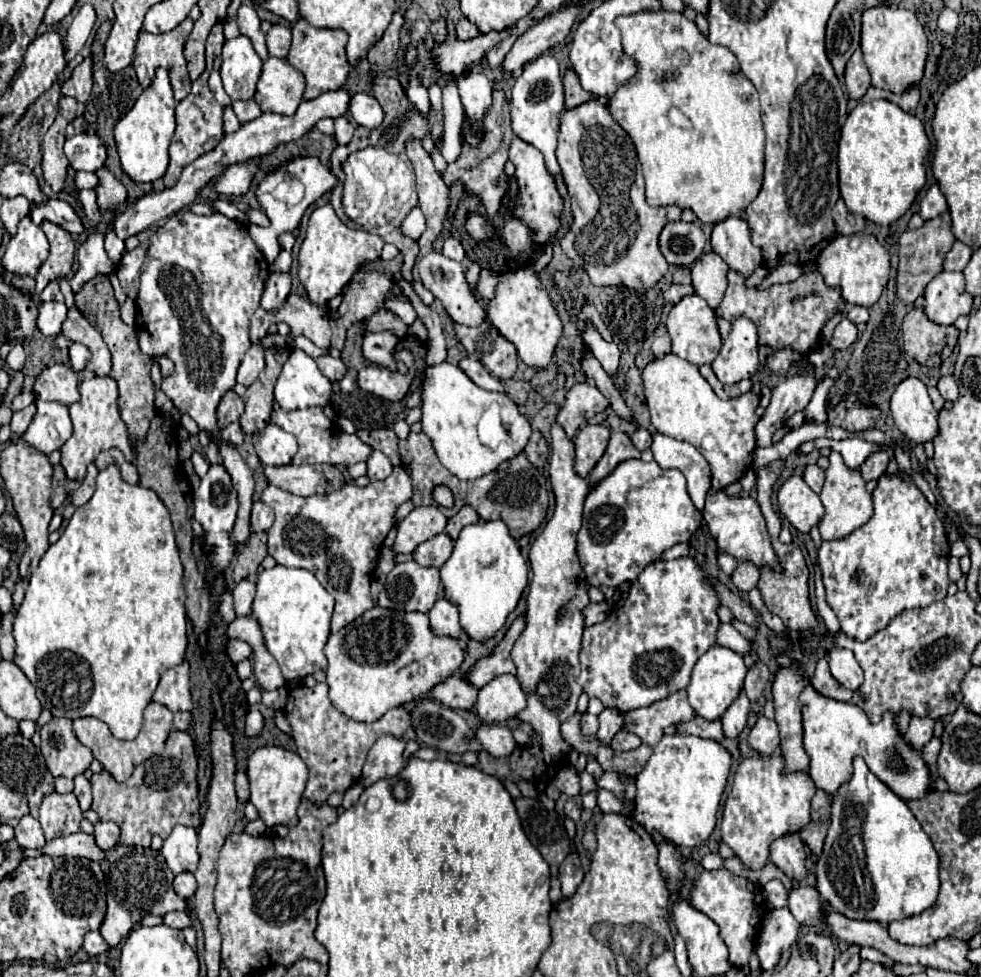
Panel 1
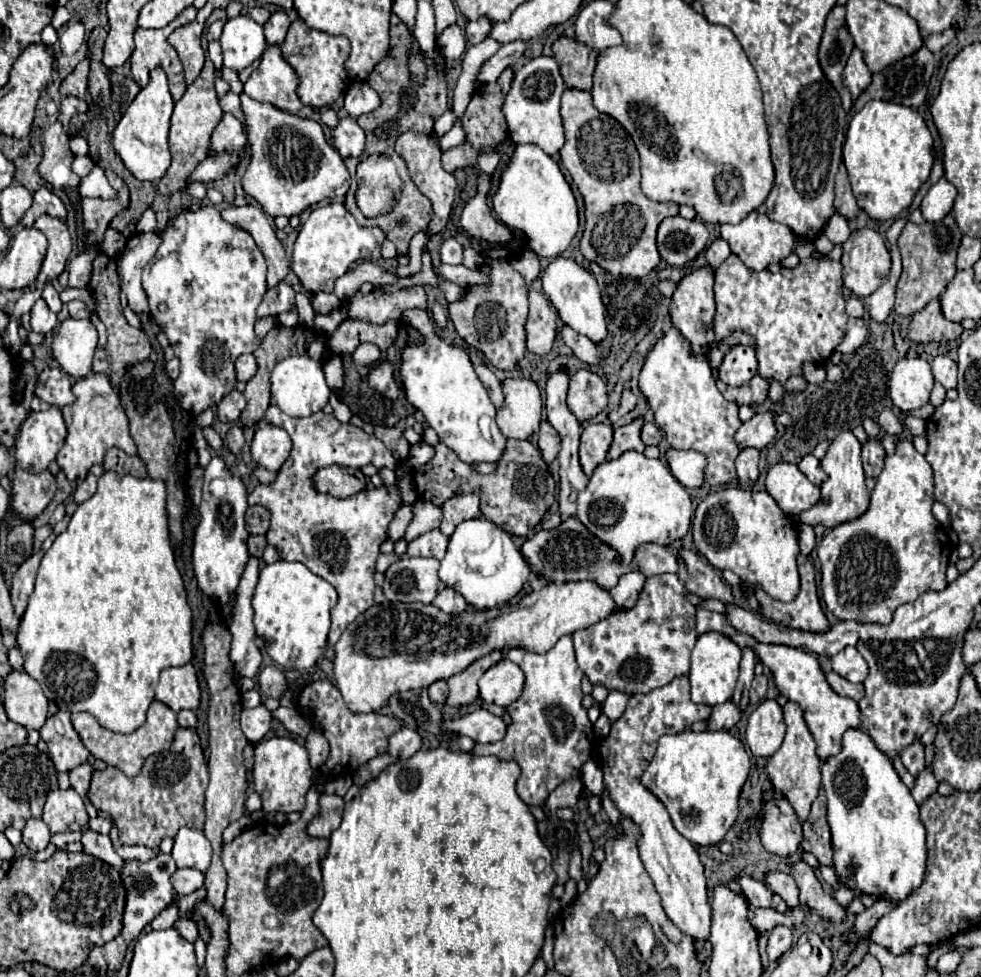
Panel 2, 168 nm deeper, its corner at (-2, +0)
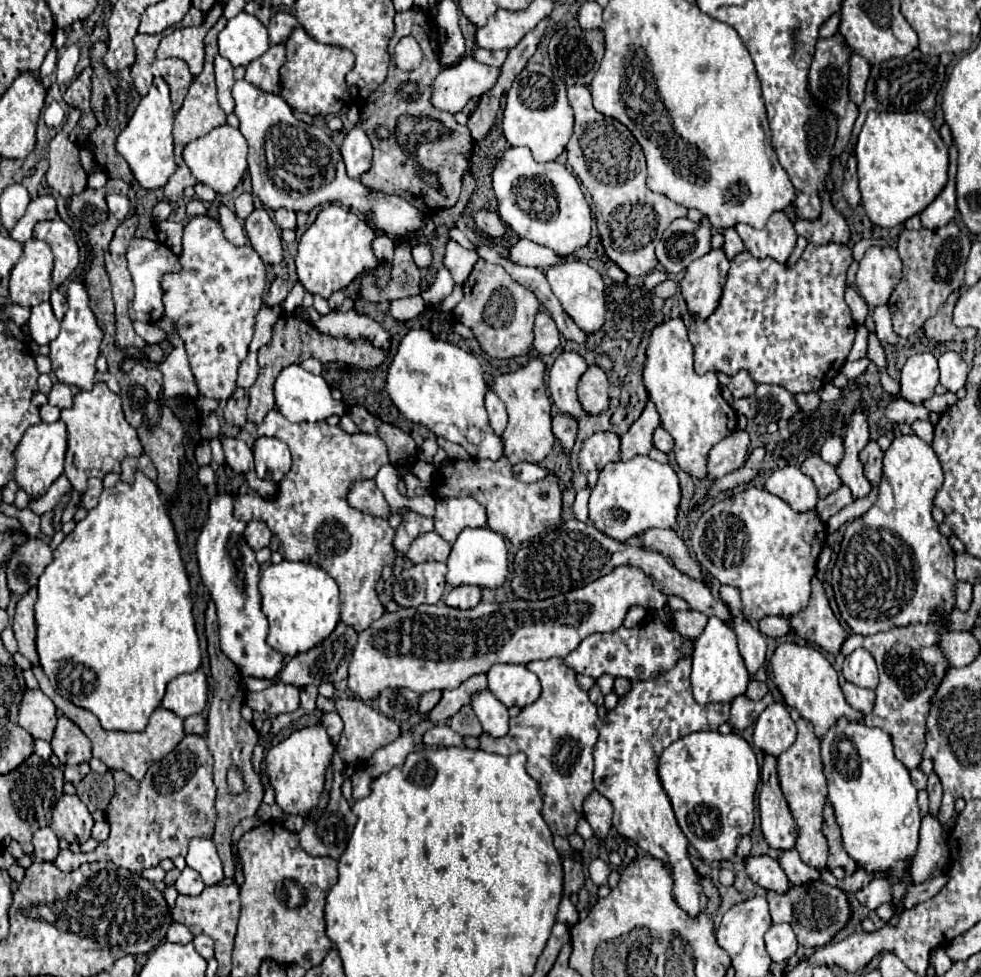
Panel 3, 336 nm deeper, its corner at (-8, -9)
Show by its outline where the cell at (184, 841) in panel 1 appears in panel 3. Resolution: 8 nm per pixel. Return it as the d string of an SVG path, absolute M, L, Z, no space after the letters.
M193 839L185 861L203 877L205 885L217 885L223 879L223 865L211 839Z

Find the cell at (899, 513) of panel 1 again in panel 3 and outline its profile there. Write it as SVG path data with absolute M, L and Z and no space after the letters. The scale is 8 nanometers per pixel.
M897 435L893 439L891 447L885 451L885 457L883 457L883 479L881 479L881 485L879 485L877 503L865 515L861 515L853 523L849 523L849 527L845 529L845 535L841 539L841 545L839 545L837 561L835 561L833 571L831 571L831 575L833 575L831 587L835 591L835 601L837 601L839 613L845 619L845 623L851 627L853 633L875 635L879 631L887 631L891 627L903 627L903 625L909 625L913 621L929 621L933 607L943 607L943 609L951 609L953 607L953 603L955 603L955 581L957 581L955 573L953 573L955 551L951 549L947 537L943 537L939 533L939 525L935 523L935 519L931 515L931 511L933 511L933 499L935 499L937 491L941 489L941 485L943 485L943 471L941 471L941 465L937 461L937 455L933 453L933 449L929 445L925 445L917 435Z

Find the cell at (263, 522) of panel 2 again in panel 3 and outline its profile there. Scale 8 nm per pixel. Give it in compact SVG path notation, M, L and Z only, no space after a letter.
M249 521L247 523L245 539L247 539L247 543L249 543L249 547L253 551L259 551L259 549L267 547L271 537L273 537L273 533L271 533L271 529L263 521Z

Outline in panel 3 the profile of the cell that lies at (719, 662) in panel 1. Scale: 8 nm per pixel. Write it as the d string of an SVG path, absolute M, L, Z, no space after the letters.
M709 617L709 623L699 639L695 639L693 651L693 673L691 687L693 697L699 705L707 703L731 703L735 697L745 695L749 683L749 673L737 649L737 637L731 627L727 627L717 617Z

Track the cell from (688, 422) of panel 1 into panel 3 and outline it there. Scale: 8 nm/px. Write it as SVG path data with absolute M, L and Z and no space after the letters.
M681 319L665 321L653 329L647 347L643 383L649 399L655 403L661 425L675 441L675 459L681 471L695 479L707 479L707 455L719 441L735 433L737 413L721 397L721 387L715 373L697 375L693 369L693 345L687 339L687 329Z

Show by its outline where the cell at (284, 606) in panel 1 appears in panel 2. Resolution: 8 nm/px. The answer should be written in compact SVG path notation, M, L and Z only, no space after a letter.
M277 560L261 568L251 604L257 636L265 642L267 654L277 664L283 668L307 670L321 660L331 626L329 612L337 604L337 592L327 580L313 574L301 562Z

